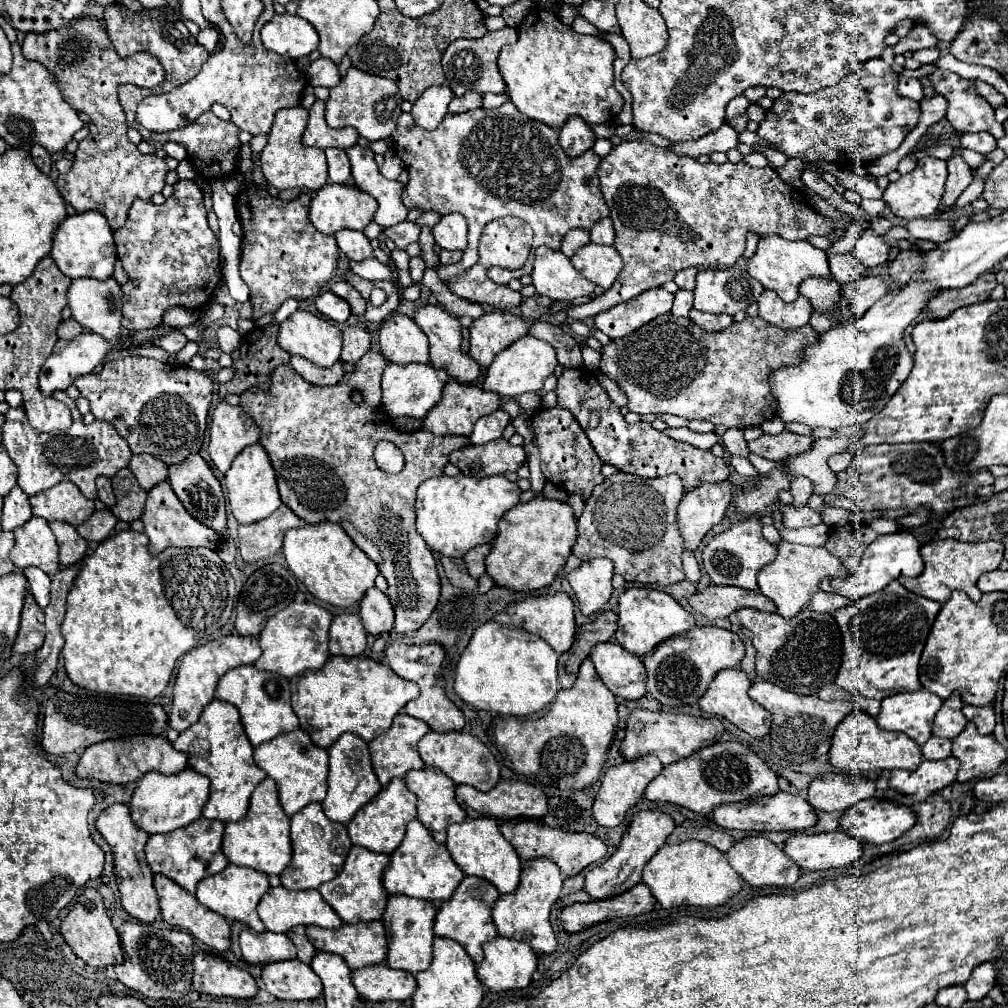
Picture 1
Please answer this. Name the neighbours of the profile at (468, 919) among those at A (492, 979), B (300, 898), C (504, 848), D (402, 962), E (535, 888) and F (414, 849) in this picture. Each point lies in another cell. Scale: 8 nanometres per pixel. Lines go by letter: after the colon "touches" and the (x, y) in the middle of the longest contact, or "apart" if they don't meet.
A: touches (482, 949)
B: apart
C: touches (485, 880)
D: touches (433, 923)
E: touches (492, 918)
F: touches (455, 889)

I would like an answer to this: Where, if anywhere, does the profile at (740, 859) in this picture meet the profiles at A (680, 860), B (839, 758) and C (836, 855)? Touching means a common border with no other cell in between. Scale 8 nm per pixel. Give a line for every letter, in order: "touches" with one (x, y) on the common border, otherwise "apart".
A: touches (733, 868)
B: apart
C: touches (790, 858)

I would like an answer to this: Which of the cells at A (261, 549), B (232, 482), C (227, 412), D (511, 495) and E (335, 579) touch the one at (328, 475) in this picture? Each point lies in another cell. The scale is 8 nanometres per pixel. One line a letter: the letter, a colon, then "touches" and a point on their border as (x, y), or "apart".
A: touches (294, 512)
B: touches (273, 470)
C: touches (253, 420)
D: touches (415, 515)
E: touches (322, 522)

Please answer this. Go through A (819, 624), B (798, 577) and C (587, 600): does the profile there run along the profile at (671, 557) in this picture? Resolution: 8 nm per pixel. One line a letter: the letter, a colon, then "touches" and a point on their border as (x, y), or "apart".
A: apart
B: apart
C: touches (602, 557)

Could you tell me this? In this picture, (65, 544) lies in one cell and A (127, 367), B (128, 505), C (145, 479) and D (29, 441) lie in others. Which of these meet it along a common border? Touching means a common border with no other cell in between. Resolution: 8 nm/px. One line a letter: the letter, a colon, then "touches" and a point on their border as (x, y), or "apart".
A: apart
B: apart
C: apart
D: apart

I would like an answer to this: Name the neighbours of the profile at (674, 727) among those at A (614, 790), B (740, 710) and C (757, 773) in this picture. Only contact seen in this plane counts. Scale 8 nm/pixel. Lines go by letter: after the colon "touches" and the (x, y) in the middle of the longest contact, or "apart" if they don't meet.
A: touches (647, 754)
B: touches (714, 715)
C: touches (691, 754)

